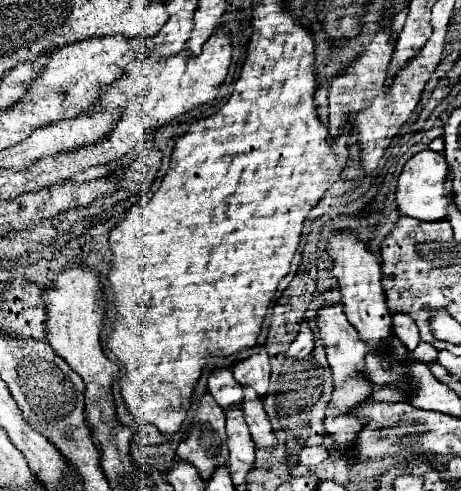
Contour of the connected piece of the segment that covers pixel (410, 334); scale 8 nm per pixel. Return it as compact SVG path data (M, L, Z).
M396 313L392 317L392 323L394 323L394 335L404 343L404 347L408 351L414 351L420 343L420 335L418 335L418 327L412 321L412 317L408 317L404 313Z

